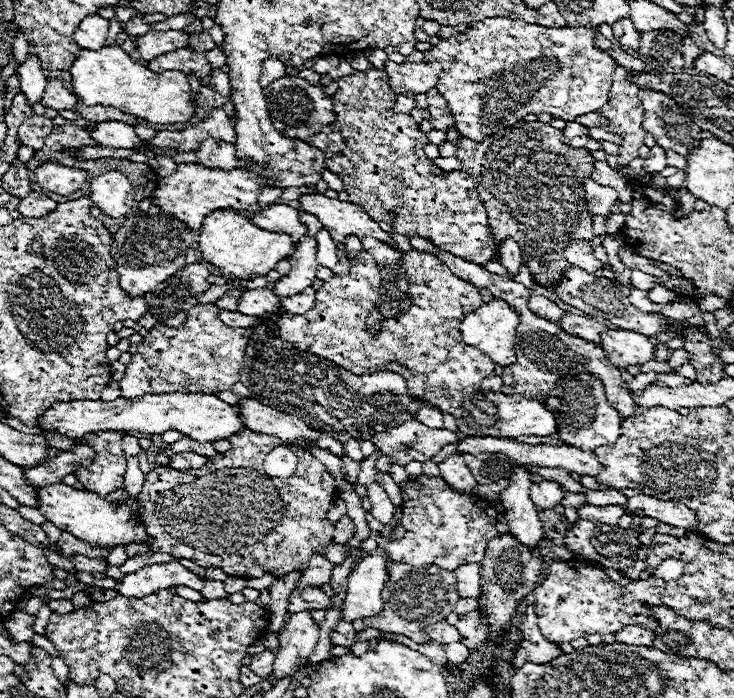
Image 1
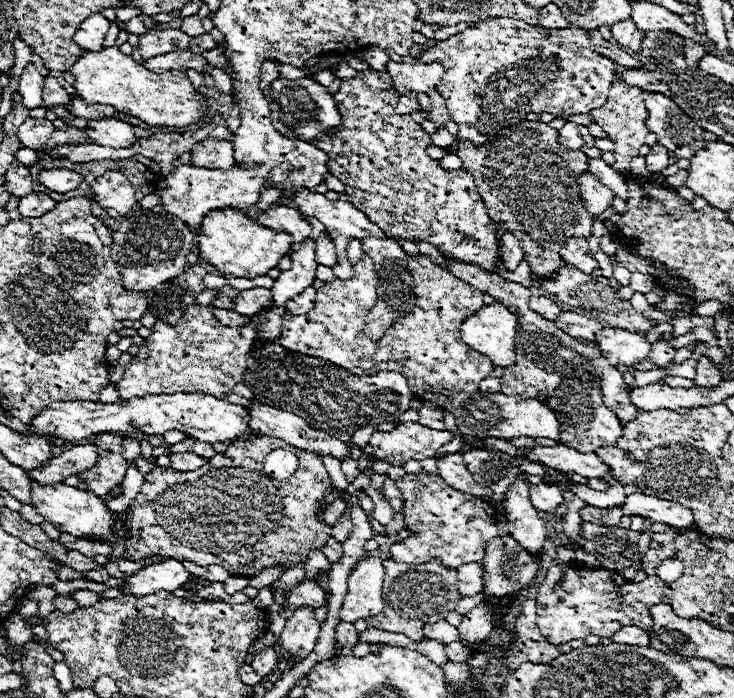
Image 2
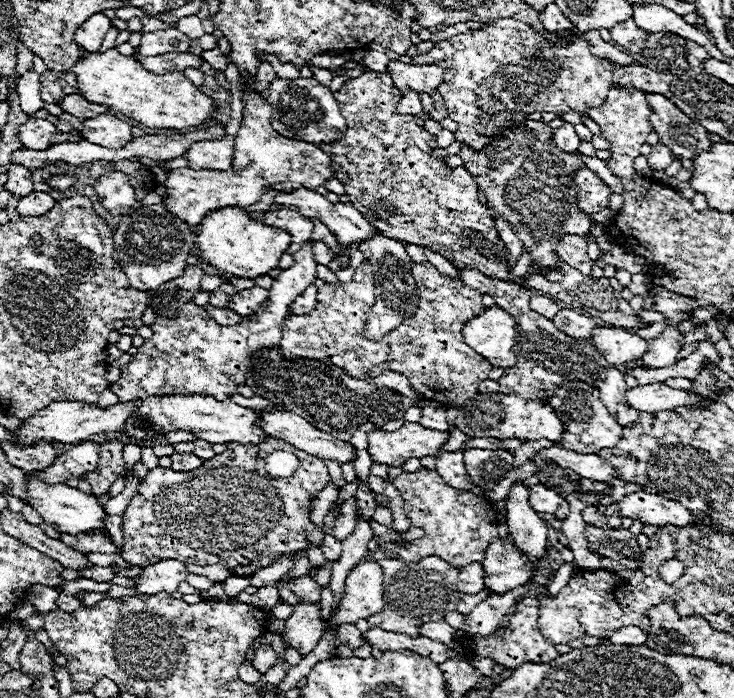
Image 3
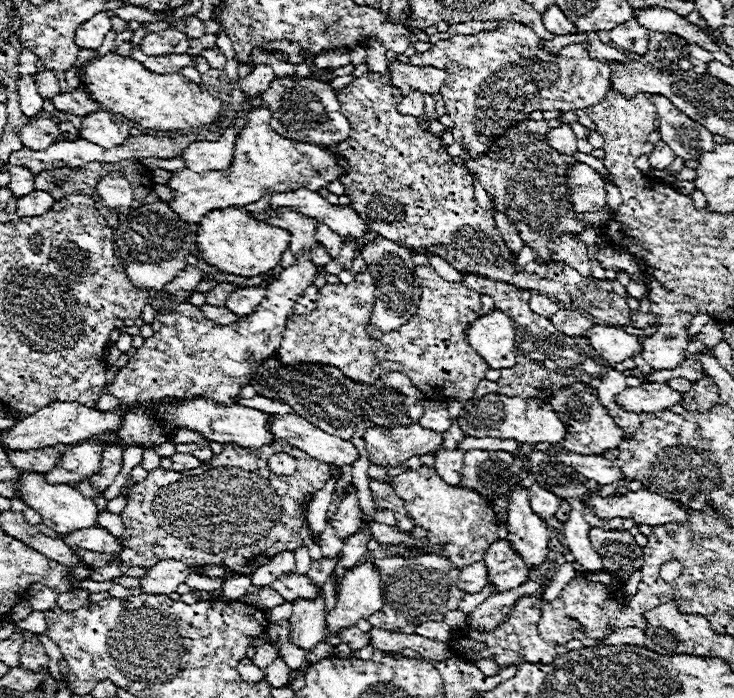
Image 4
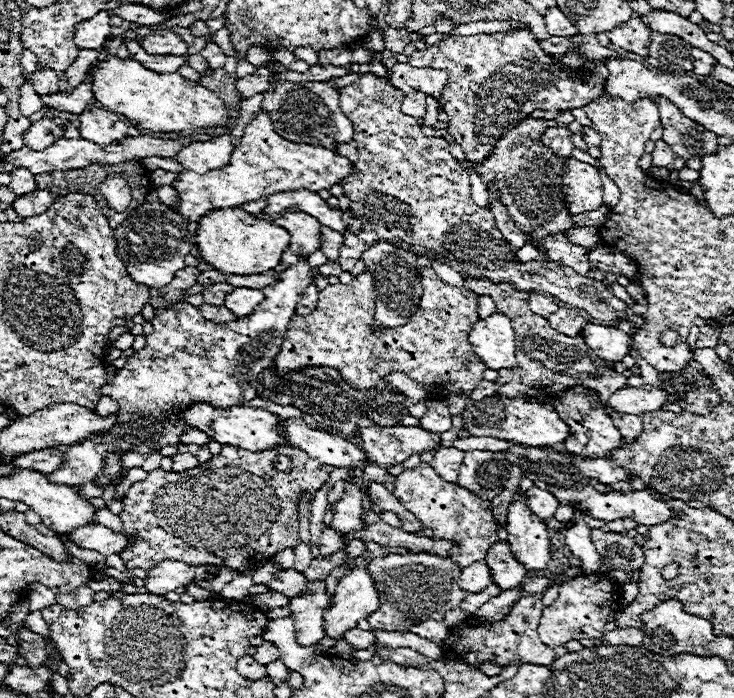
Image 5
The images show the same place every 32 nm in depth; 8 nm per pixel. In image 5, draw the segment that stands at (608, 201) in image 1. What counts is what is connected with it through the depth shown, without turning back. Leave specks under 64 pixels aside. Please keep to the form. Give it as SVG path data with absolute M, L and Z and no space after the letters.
M570 158L568 172L562 170L562 198L572 216L600 208L604 192L598 170L586 162Z

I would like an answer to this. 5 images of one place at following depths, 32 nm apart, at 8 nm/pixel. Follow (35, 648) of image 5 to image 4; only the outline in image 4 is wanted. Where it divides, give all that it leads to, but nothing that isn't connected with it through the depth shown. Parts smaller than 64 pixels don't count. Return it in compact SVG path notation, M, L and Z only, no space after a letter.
M24 630L24 644L20 650L20 664L28 670L40 670L40 668L46 668L48 670L48 664L50 664L50 658L46 656L44 652L44 646L38 636L30 630Z

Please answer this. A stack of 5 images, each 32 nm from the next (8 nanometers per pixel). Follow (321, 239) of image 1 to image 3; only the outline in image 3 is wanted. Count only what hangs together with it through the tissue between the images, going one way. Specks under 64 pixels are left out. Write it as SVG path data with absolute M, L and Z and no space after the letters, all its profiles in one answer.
M316 242L312 250L314 250L314 258L316 258L316 262L322 264L322 266L328 266L328 264L334 260L332 250L330 250L324 242Z

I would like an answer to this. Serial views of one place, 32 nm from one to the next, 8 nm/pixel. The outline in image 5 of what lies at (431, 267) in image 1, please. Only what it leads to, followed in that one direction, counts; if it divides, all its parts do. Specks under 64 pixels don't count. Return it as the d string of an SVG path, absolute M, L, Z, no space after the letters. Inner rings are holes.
M420 268L420 286L422 296L416 314L408 320L408 324L396 328L382 328L374 324L376 312L376 288L374 280L368 272L358 274L348 286L346 284L332 284L320 292L320 300L316 310L308 316L292 316L288 330L284 334L282 348L274 360L274 368L278 378L284 378L290 372L298 372L304 368L334 368L340 376L348 382L348 386L356 386L356 390L370 390L376 382L392 372L406 372L410 378L420 382L432 400L444 400L450 392L464 392L470 394L476 384L482 380L482 372L486 366L474 356L472 346L468 342L468 334L472 326L478 322L478 294L466 290L464 286L452 286L442 282L432 268ZM470 362L470 368L464 366Z

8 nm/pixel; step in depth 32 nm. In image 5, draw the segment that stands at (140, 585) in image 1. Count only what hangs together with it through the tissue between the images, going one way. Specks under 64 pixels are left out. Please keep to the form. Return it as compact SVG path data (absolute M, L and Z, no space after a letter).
M164 560L160 562L160 566L148 570L148 578L146 578L146 588L152 594L166 594L166 592L176 592L176 588L180 586L190 586L192 580L202 582L202 580L214 580L216 576L210 574L210 566L208 564L186 564L186 562L170 562Z

